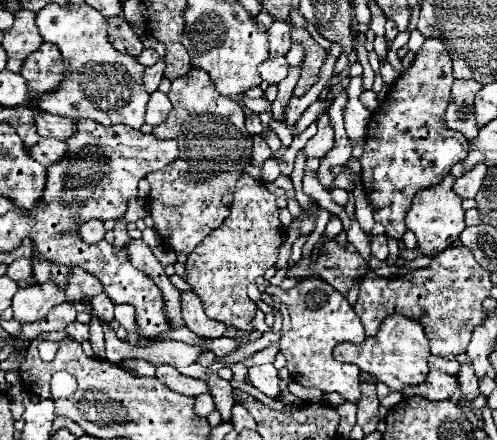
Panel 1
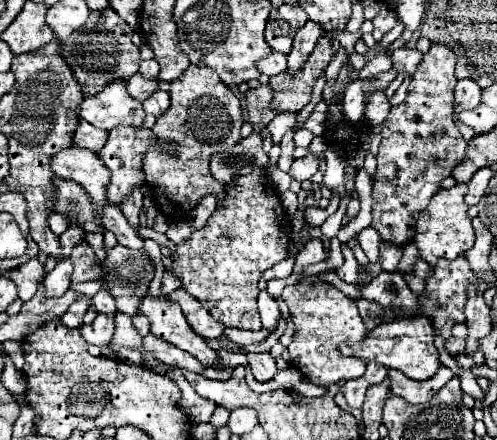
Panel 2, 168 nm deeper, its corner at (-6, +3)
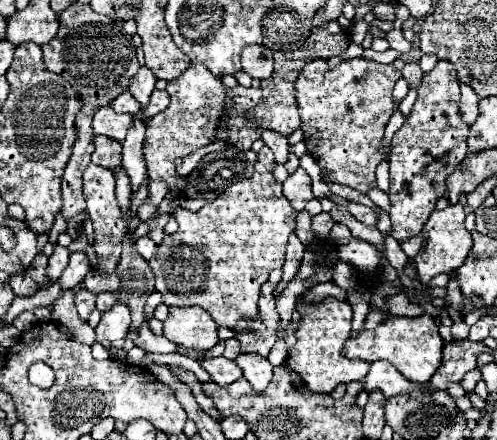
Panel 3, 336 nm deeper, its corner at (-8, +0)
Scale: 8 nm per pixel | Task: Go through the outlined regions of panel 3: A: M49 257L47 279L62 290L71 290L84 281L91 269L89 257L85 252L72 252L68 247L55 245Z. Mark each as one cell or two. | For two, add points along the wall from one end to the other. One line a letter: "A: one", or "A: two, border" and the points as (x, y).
A: two, border (71, 253), (68, 257), (67, 265), (56, 279), (57, 283)

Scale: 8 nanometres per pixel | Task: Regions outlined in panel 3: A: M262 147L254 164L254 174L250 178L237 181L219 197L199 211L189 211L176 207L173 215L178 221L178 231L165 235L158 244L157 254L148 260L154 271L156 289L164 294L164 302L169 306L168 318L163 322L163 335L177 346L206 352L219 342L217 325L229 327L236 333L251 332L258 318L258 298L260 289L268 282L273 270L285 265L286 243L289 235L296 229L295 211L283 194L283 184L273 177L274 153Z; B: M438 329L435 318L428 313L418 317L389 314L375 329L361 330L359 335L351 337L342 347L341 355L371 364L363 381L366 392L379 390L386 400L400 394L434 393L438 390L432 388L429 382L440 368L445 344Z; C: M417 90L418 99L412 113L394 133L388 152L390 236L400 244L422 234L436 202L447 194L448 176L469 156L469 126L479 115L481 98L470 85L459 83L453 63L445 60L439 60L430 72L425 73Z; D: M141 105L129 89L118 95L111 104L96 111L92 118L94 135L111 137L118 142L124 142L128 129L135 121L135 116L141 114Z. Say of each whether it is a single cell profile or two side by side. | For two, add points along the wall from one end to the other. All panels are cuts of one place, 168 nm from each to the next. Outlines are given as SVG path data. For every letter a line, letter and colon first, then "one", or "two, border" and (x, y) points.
A: two, border (169, 306), (200, 306), (217, 324)
B: two, border (371, 364), (374, 360), (385, 359), (406, 379), (414, 383), (428, 384)
C: two, border (461, 83), (459, 85), (458, 111), (462, 120), (468, 126)
D: two, border (111, 104), (117, 112), (130, 112), (135, 115)

